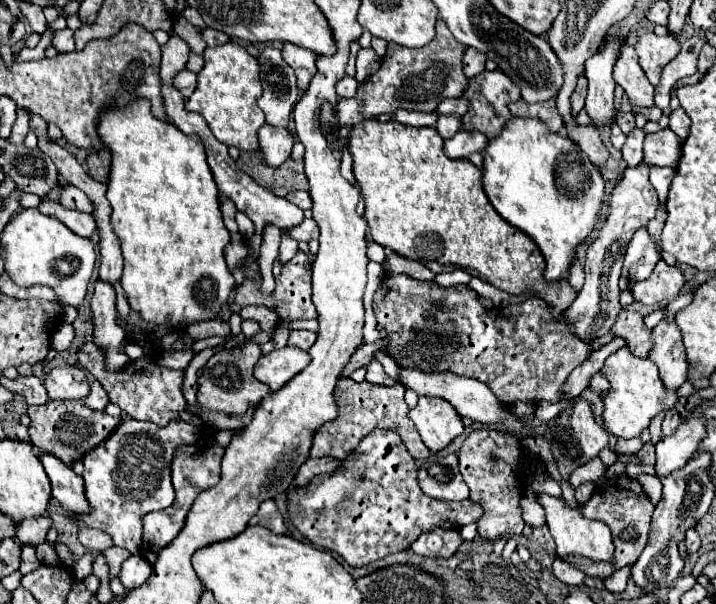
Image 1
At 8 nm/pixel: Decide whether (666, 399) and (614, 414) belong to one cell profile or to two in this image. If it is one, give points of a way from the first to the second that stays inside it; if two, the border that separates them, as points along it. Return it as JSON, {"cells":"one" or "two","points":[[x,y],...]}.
{"cells":"one","points":[[640,413]]}

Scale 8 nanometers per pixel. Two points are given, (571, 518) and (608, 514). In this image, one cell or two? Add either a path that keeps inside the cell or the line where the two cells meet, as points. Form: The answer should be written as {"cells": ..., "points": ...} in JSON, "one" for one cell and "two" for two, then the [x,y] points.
{"cells":"two","points":[[613,554],[614,544],[611,529],[606,524],[603,524],[603,522],[585,518],[581,512],[580,505]]}

